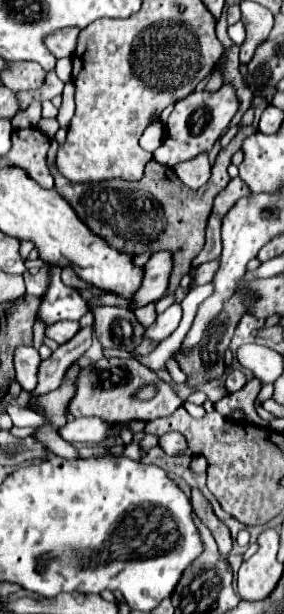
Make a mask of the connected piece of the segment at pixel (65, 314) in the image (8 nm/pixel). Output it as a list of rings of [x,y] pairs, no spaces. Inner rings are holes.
[[[48,265],[48,289],[42,297],[42,303],[38,307],[38,319],[44,323],[44,327],[54,325],[56,321],[72,319],[78,321],[84,313],[88,313],[86,301],[78,295],[76,289],[66,287],[60,279],[62,267],[58,265]]]

